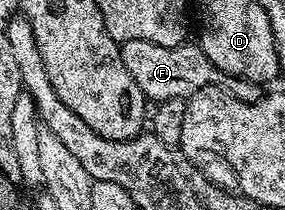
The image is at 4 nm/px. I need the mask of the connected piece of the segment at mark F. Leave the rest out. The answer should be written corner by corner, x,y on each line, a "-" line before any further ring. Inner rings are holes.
125,40
120,43
119,49
121,62
125,62
125,70
133,74
133,82
141,86
143,95
149,100
190,98
197,89
205,86
223,88
229,94
233,94
233,98
241,98
241,102
257,102
265,95
264,85
217,70
217,66
209,62
207,55
195,42
184,42
172,48
166,48
144,40

